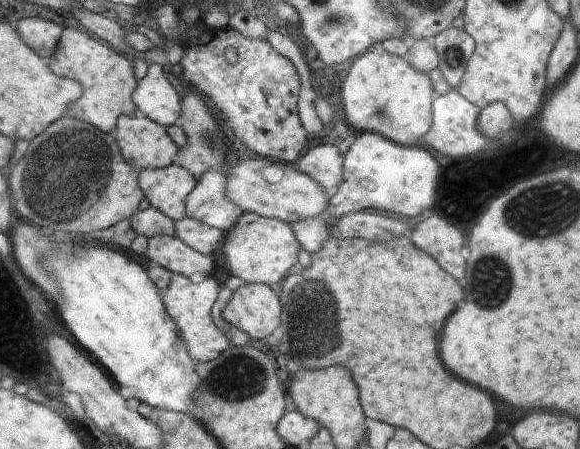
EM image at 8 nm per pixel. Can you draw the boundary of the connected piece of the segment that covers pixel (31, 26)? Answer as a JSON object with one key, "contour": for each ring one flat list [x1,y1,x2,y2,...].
{"contour":[[30,17,22,19,16,28,23,33,23,39,29,41,35,51,49,57,58,49,64,27,47,18]]}

